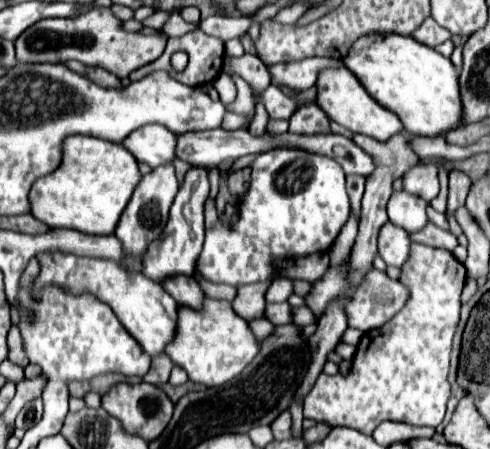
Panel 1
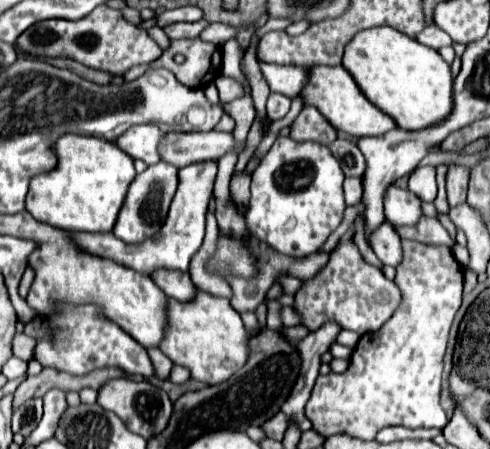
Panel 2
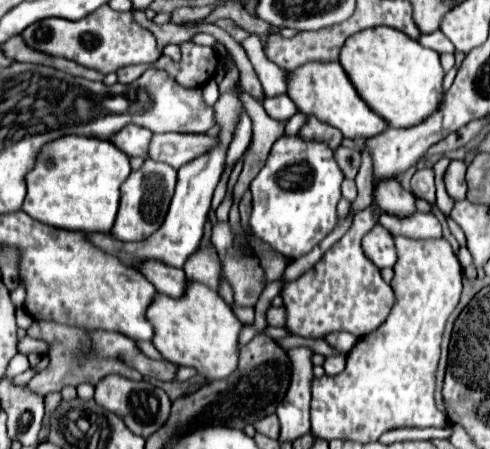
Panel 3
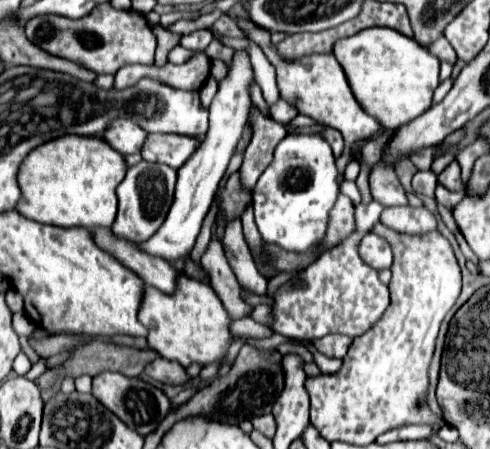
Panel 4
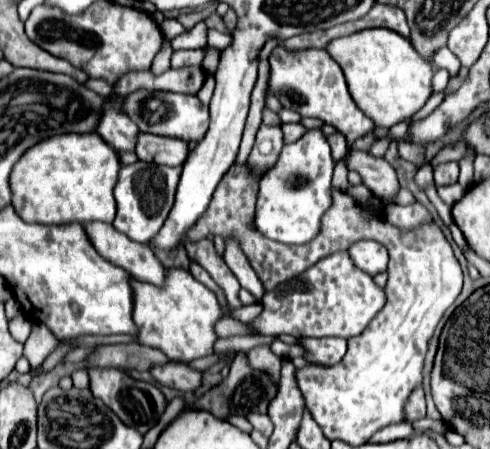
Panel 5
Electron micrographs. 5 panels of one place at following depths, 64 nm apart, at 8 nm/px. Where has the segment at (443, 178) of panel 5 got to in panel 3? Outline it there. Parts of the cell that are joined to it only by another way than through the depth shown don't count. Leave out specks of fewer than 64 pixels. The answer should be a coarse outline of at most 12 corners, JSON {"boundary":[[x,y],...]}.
{"boundary":[[452,160],[444,184],[454,200],[466,198],[466,164]]}

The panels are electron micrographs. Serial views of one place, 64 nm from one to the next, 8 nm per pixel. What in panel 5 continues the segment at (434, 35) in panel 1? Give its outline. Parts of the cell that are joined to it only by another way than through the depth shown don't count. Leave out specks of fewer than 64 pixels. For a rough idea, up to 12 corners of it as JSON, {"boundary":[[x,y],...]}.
{"boundary":[[448,48],[434,54],[434,66],[448,70],[460,72],[460,60]]}

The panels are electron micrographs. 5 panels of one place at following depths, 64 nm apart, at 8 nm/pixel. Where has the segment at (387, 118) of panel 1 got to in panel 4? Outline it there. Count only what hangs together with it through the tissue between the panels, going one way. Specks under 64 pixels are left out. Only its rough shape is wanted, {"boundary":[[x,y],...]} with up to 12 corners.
{"boundary":[[332,54],[280,60],[280,98],[342,132],[338,184],[352,145],[380,124],[362,110]]}

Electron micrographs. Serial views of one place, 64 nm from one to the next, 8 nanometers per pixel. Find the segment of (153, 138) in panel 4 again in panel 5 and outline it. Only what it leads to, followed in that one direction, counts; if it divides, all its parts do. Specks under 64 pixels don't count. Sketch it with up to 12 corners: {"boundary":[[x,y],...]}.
{"boundary":[[140,132],[142,162],[178,166],[188,156],[182,140]]}

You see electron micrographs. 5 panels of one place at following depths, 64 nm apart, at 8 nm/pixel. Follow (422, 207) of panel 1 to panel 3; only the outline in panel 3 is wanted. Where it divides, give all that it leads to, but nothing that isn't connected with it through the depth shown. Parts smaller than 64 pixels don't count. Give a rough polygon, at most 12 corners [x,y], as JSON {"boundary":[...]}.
{"boundary":[[396,178],[376,188],[380,210],[410,216],[416,212],[414,194]]}

